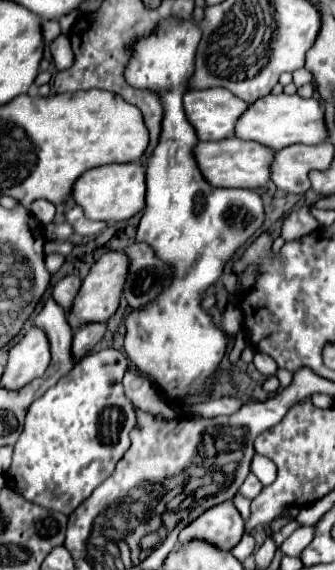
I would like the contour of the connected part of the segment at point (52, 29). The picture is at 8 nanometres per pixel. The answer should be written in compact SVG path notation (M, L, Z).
M43 22L43 38L47 44L51 44L57 36L61 34L61 28L59 28L59 22Z

